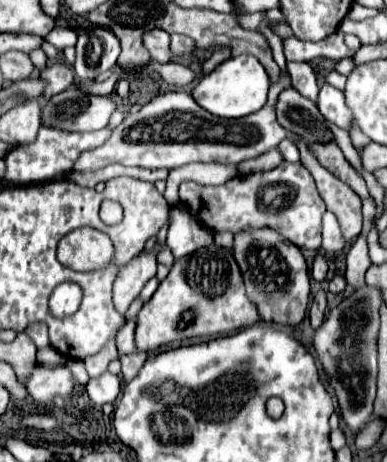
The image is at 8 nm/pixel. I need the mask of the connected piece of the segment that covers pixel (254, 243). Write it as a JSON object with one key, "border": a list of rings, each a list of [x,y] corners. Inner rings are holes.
{"border":[[[248,229],[234,235],[234,259],[240,265],[246,293],[256,303],[264,321],[298,325],[304,319],[310,295],[310,279],[300,247],[284,241],[276,229]]]}

